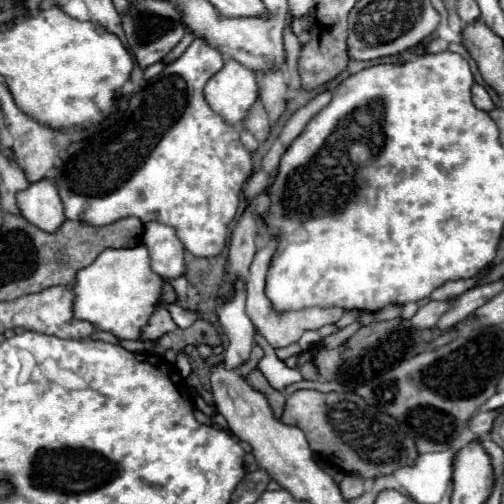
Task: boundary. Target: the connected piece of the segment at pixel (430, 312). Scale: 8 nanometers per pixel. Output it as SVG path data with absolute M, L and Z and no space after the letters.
M428 301L424 307L420 307L418 311L416 311L416 315L410 319L410 323L412 323L412 327L414 329L430 329L430 327L434 327L436 325L436 319L444 313L444 311L448 311L448 303L450 301Z

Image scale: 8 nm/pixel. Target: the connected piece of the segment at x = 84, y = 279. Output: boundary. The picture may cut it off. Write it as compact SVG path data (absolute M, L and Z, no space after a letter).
M144 245L132 249L106 249L98 259L76 273L72 285L72 313L80 321L88 321L96 331L108 331L118 339L140 339L146 321L160 301L164 279L150 269Z

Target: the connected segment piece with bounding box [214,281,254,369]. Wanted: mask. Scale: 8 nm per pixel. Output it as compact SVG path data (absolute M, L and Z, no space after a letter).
M244 281L236 283L236 295L224 301L222 307L216 307L218 325L228 337L228 347L224 351L224 365L228 369L238 369L250 357L254 345L254 327L244 311Z

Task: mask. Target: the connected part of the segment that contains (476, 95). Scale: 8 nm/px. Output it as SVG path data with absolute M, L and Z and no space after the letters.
M478 83L472 85L472 103L474 103L478 109L482 109L482 111L492 111L492 109L494 109L494 103L492 103L490 95L488 95L486 89L484 89L482 85L478 85Z

